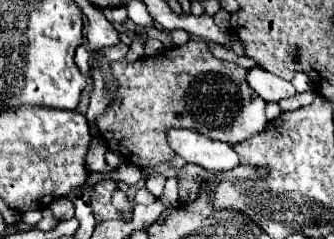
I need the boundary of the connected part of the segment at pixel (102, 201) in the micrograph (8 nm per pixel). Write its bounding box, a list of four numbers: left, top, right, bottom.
[90,181,120,221]

